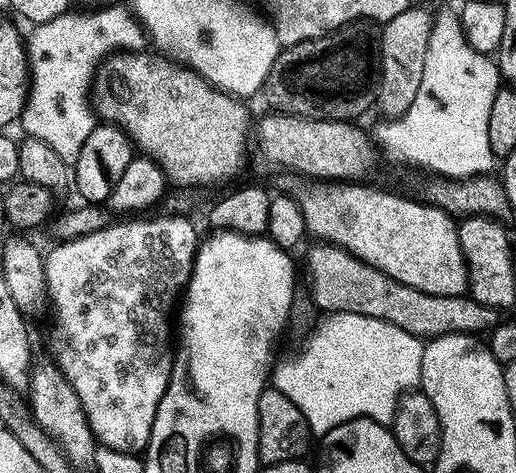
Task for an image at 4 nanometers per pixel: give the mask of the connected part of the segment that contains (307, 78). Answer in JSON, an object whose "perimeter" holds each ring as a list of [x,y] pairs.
{"perimeter":[[[359,20],[346,24],[332,33],[333,39],[342,40],[331,52],[326,52],[322,40],[305,40],[299,44],[283,47],[274,60],[261,95],[266,96],[266,104],[271,113],[283,116],[299,116],[313,120],[357,121],[378,99],[378,78],[382,75],[382,37],[377,23]]]}

